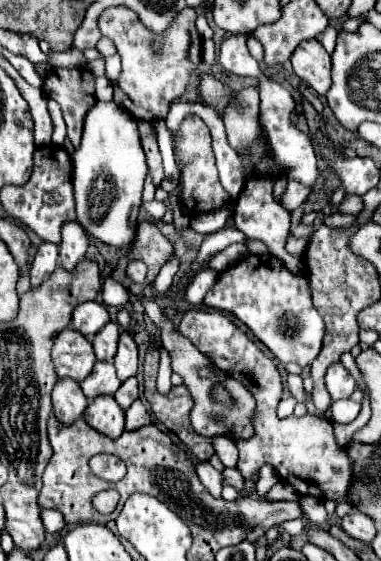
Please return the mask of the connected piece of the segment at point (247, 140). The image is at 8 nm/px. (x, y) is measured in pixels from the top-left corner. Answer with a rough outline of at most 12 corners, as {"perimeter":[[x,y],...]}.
{"perimeter":[[258,87],[239,91],[224,110],[234,150],[260,135]]}

